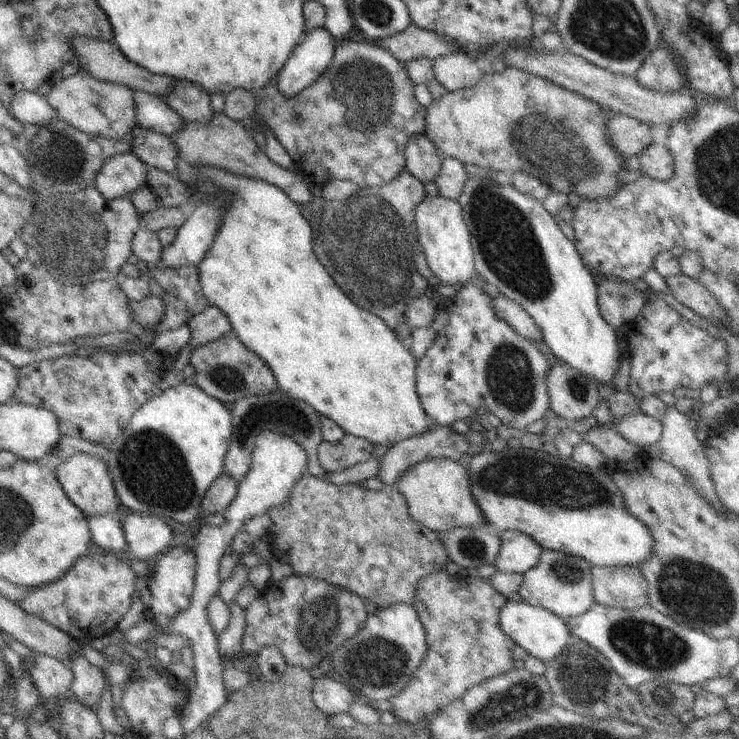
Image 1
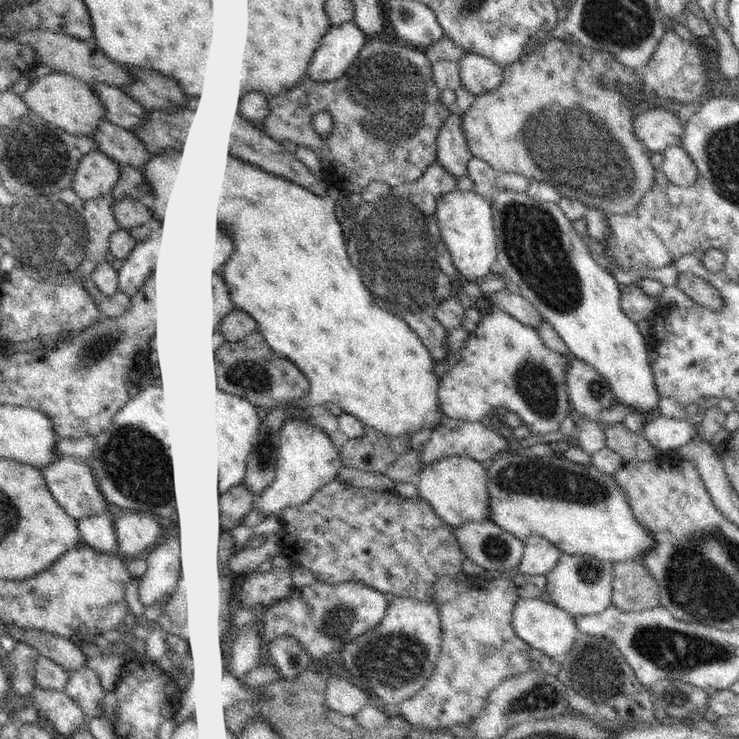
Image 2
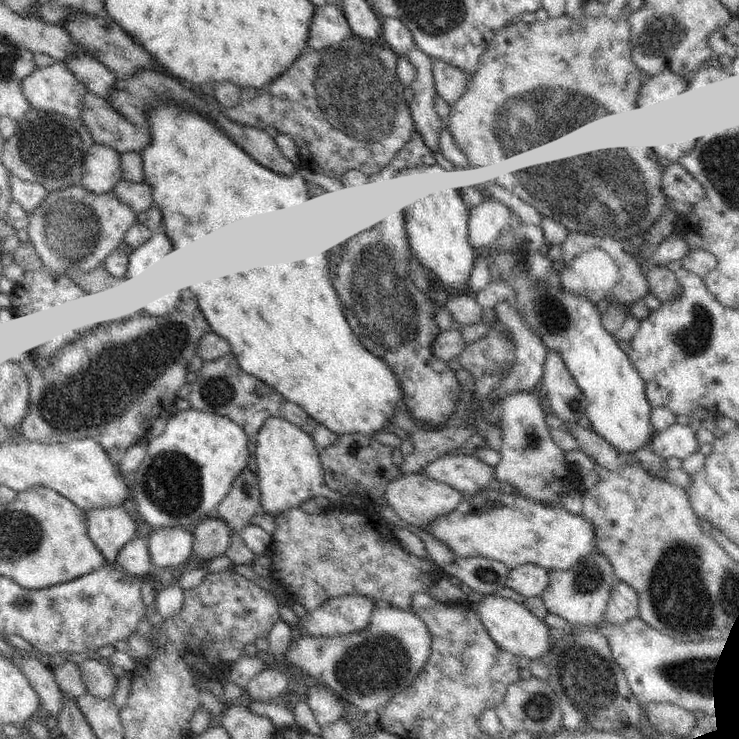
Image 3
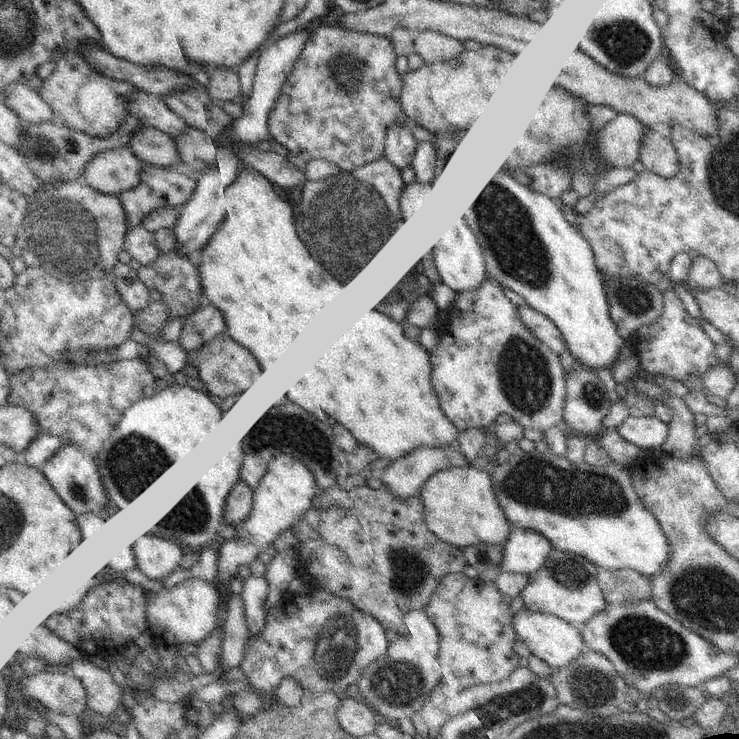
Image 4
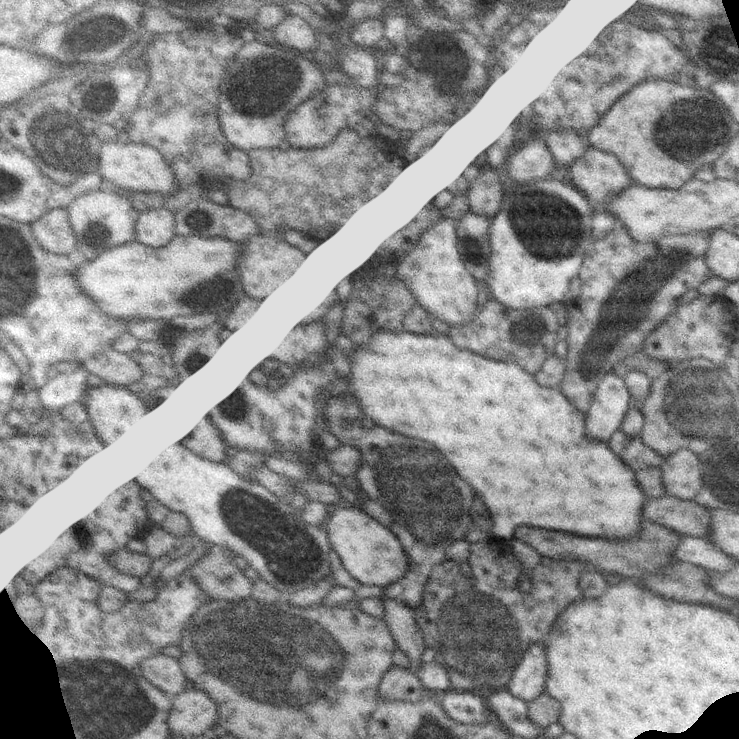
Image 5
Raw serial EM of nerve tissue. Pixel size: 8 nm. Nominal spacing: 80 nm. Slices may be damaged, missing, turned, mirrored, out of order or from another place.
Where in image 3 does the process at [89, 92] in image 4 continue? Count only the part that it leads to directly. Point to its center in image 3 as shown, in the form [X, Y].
[53, 88]

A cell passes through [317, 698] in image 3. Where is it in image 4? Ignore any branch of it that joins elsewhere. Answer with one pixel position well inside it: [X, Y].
[359, 720]

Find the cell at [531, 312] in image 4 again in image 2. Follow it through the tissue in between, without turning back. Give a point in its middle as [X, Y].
[518, 307]

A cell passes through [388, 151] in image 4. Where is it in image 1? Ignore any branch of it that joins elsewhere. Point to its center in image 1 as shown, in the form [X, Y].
[424, 160]

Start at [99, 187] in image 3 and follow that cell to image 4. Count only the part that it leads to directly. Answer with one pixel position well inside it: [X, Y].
[114, 173]

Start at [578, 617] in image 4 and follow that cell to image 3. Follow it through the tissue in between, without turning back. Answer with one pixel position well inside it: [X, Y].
[580, 595]

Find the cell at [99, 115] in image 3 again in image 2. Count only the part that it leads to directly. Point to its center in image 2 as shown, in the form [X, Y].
[122, 146]

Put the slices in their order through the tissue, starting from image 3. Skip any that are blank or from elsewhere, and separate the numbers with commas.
3, 5, 2, 1, 4

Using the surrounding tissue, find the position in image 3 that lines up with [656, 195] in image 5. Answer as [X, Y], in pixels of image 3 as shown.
[58, 487]

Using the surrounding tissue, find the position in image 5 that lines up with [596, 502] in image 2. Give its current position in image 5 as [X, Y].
[119, 300]

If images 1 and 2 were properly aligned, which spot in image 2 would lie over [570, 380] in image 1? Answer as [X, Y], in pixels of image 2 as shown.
[591, 381]

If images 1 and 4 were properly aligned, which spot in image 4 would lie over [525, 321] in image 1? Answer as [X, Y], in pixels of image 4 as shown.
[537, 326]

